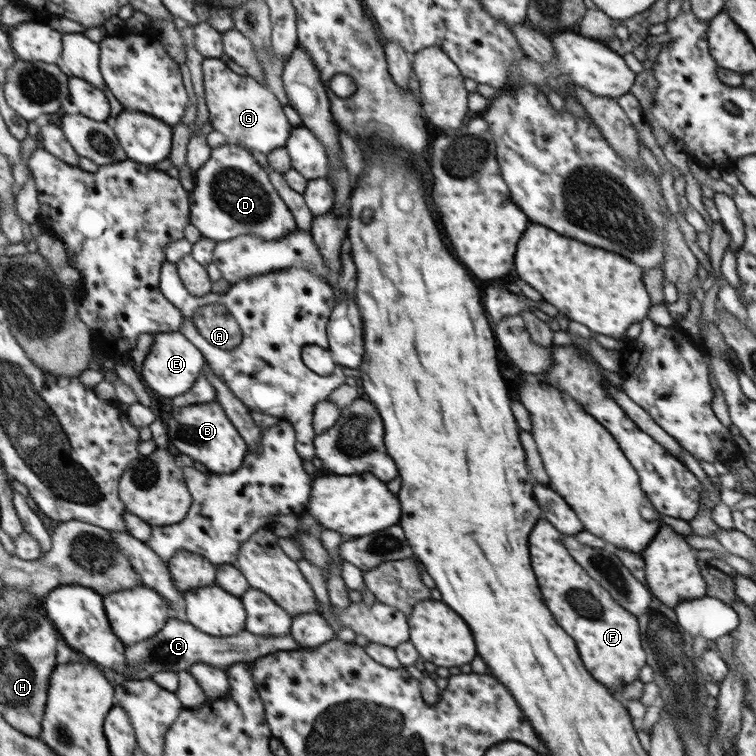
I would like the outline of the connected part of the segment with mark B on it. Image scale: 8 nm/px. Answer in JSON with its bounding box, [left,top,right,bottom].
[164,401,249,474]

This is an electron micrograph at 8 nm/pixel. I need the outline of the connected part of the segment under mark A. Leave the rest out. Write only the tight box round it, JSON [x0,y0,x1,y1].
[160,261,345,460]

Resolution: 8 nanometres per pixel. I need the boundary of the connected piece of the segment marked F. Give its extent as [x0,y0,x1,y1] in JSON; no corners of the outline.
[530,519,647,697]

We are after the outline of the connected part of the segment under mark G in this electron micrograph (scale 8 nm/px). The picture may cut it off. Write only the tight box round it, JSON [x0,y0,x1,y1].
[202,58,293,155]

